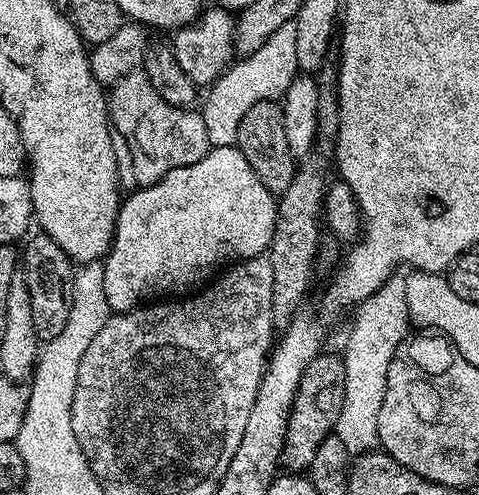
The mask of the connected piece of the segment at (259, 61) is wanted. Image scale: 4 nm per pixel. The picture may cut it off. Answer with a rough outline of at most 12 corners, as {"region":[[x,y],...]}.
{"region":[[295,21],[208,86],[209,143],[236,146],[255,103],[298,76]]}

